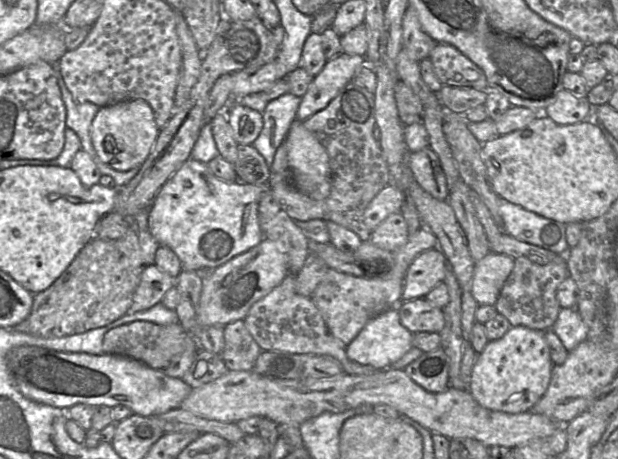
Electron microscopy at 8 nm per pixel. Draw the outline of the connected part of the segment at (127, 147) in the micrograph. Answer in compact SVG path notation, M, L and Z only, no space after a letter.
M128 99L100 107L92 121L90 134L98 156L108 167L128 171L144 163L160 130L146 101Z

